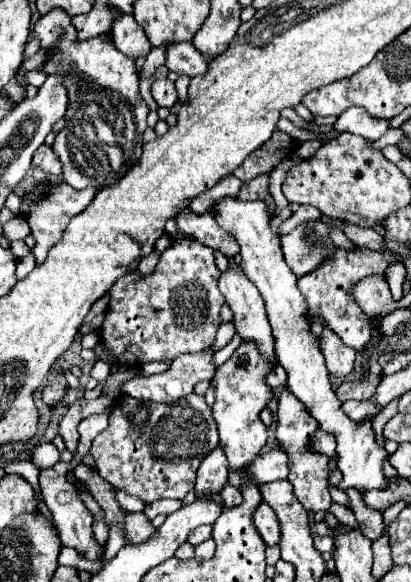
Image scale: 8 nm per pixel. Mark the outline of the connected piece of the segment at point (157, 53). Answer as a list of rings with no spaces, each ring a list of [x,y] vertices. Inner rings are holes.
[[[163,44],[163,48],[151,48],[151,52],[147,54],[147,60],[141,68],[141,78],[149,78],[151,74],[155,74],[155,70],[159,66],[165,66],[165,56],[167,56],[167,46],[169,44]]]

